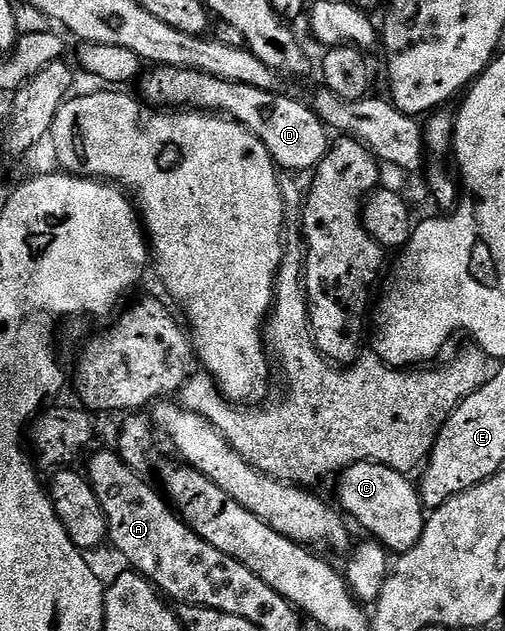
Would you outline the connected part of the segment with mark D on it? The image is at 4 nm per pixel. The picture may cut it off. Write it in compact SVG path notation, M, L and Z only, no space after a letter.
M169 65L148 68L138 78L138 85L138 92L148 106L170 107L175 111L186 107L191 111L222 115L238 125L244 125L250 133L257 135L257 139L261 139L261 143L265 143L265 151L269 151L280 170L314 170L329 148L329 130L315 114L314 108L308 102L306 105L295 97L286 97L280 91L249 87L245 83L233 83L201 71Z

